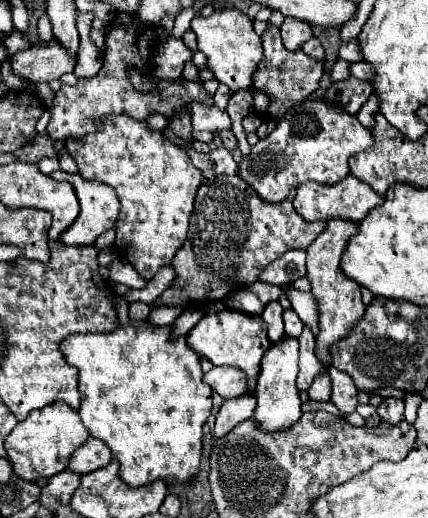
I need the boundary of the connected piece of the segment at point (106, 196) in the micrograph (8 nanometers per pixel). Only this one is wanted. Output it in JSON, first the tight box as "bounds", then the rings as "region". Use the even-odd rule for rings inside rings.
{"bounds":[50,172,120,246],"region":[[[52,172],[50,174],[54,180],[66,180],[74,186],[76,190],[76,196],[78,196],[78,202],[80,202],[80,216],[76,218],[76,222],[60,236],[62,242],[70,244],[70,246],[80,246],[80,244],[92,244],[102,232],[110,230],[118,218],[118,212],[120,212],[120,202],[114,194],[114,190],[110,190],[110,186],[104,186],[104,184],[94,184],[86,178],[82,178],[80,174],[68,174],[68,172]]]}

